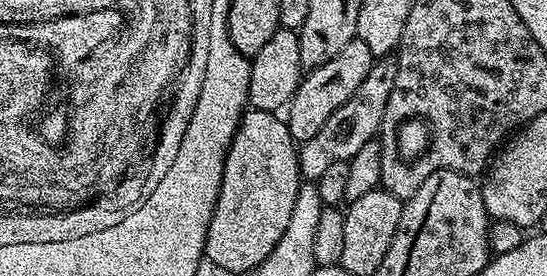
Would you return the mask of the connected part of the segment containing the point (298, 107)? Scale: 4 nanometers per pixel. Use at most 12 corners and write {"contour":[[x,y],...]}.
{"contour":[[355,37],[308,70],[287,106],[293,140],[319,127],[355,95],[374,60]]}

